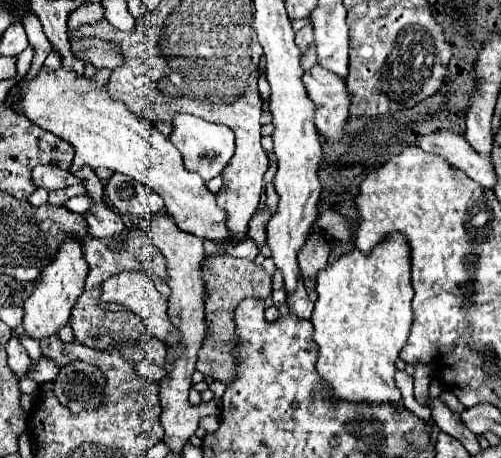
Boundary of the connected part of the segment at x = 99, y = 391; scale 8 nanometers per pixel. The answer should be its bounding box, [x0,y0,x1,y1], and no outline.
[53,362,105,414]

